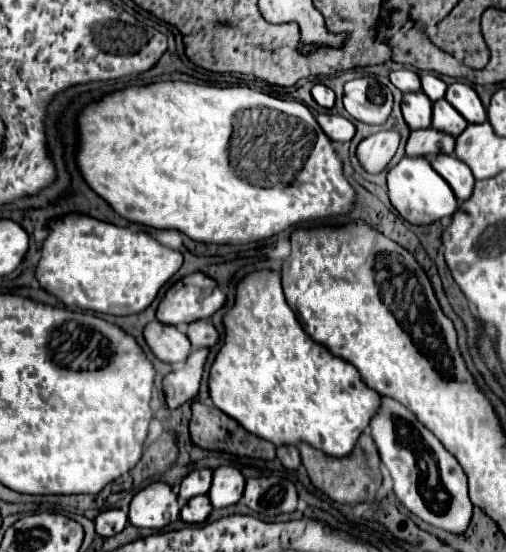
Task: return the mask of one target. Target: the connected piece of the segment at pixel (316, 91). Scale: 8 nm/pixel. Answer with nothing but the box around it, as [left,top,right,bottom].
[311,83,335,107]

